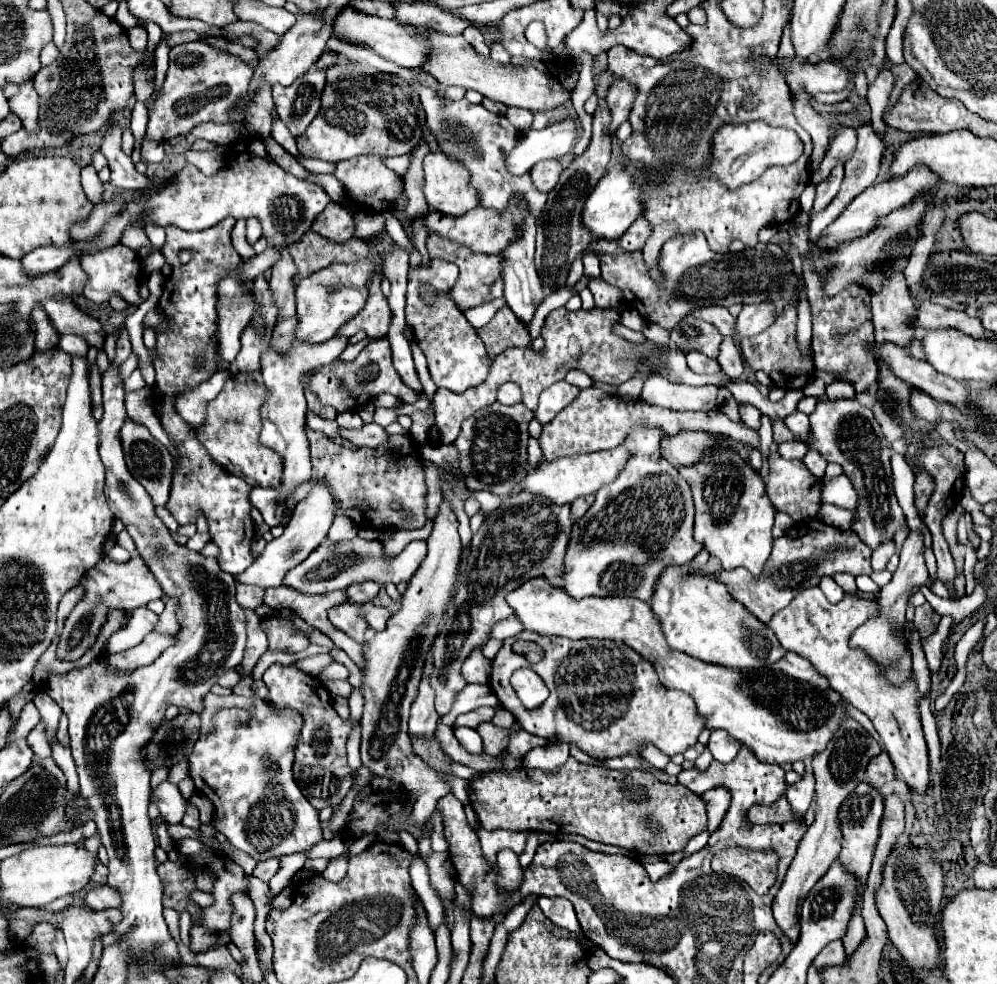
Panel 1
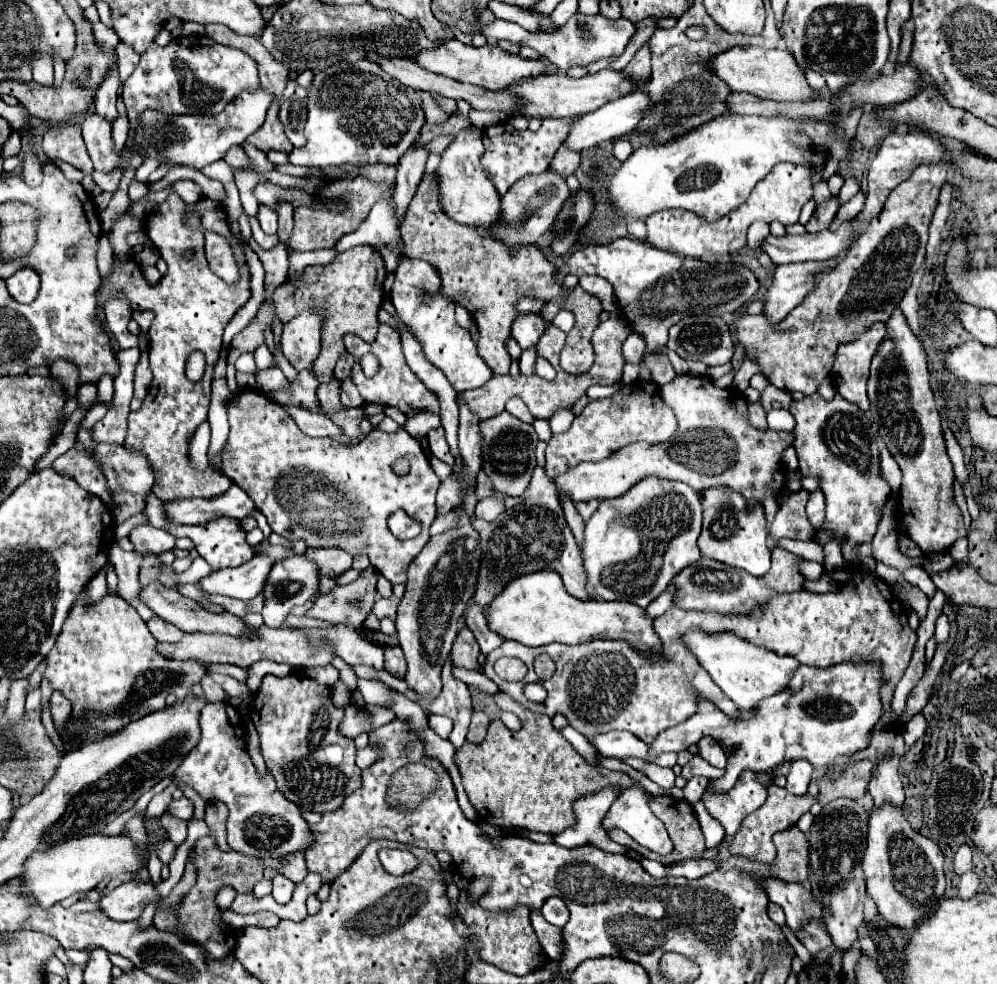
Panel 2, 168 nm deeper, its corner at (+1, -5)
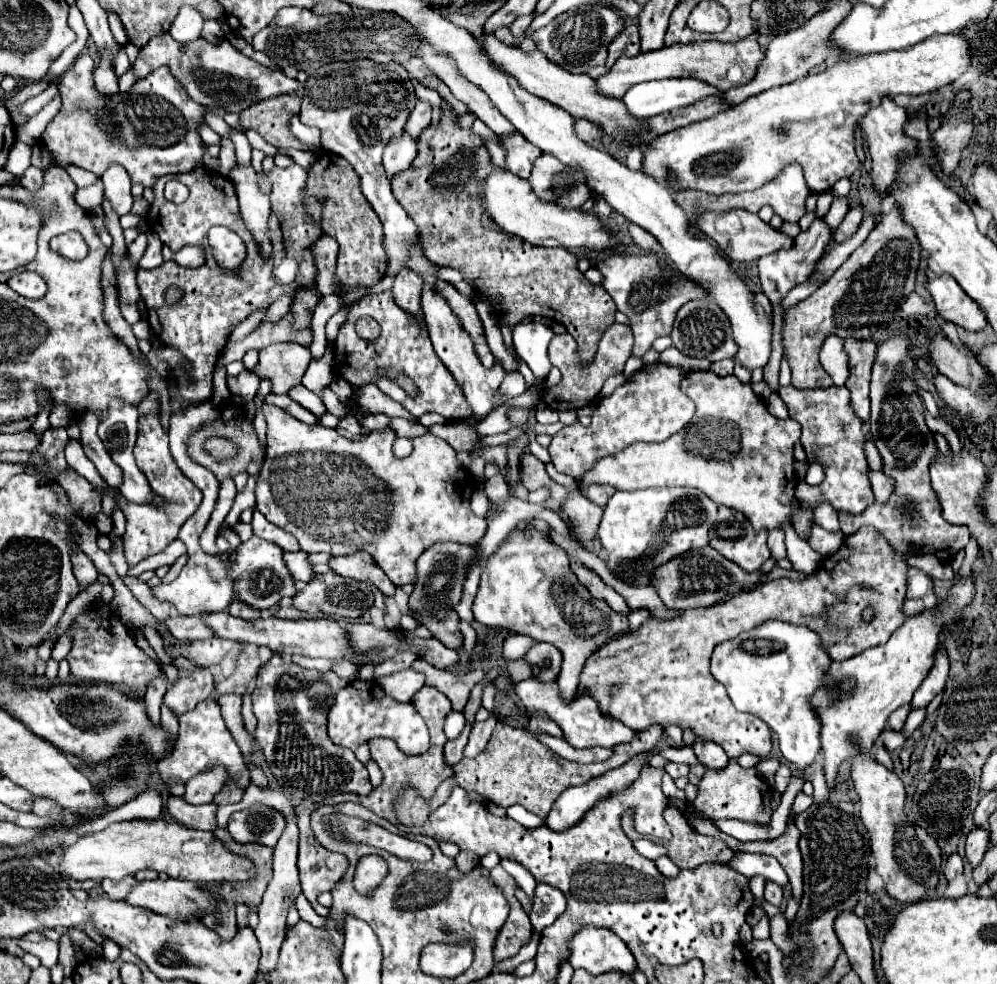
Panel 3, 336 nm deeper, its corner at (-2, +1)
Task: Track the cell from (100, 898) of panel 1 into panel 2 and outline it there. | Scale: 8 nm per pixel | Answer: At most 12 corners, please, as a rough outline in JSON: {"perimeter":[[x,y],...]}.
{"perimeter":[[129,880],[99,904],[111,920],[137,920],[159,900],[155,884]]}

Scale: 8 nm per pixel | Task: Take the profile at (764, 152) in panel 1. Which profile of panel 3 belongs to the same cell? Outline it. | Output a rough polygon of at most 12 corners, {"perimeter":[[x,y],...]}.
{"perimeter":[[966,38],[852,56],[656,136],[646,176],[714,196],[860,166],[858,120],[970,68]]}

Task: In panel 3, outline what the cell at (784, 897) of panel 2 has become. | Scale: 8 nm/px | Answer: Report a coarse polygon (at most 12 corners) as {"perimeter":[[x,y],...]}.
{"perimeter":[[734,854],[728,868],[746,878],[762,876],[778,886],[788,884],[788,876],[774,856]]}

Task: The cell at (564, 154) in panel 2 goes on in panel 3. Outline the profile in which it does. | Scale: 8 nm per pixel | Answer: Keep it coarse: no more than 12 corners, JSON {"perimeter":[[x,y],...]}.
{"perimeter":[[590,120],[574,124],[574,132],[586,144],[602,138]]}

